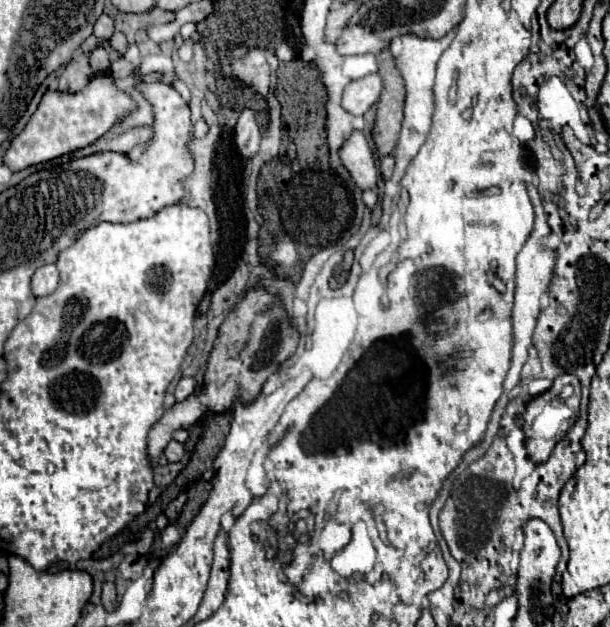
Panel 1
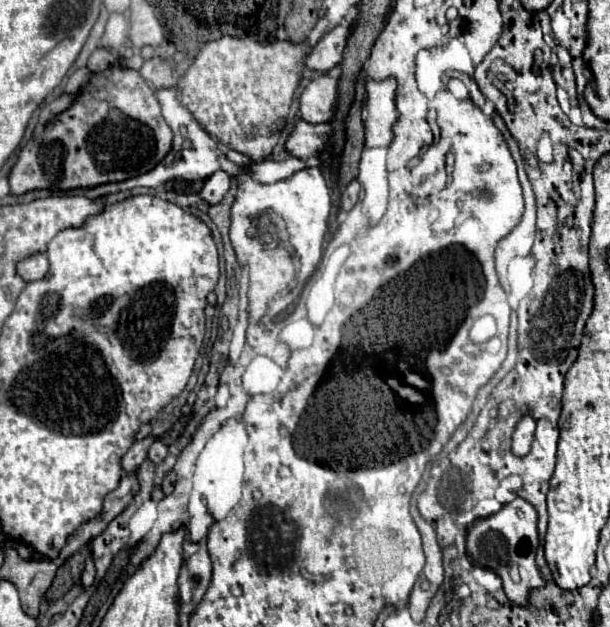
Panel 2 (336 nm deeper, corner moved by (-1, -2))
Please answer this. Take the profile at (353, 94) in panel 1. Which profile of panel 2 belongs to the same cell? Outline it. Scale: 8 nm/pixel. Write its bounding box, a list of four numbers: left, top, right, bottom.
[300,74,338,124]

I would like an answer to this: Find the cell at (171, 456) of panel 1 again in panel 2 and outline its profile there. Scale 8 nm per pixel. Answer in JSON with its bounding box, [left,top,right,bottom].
[148,440,168,464]

